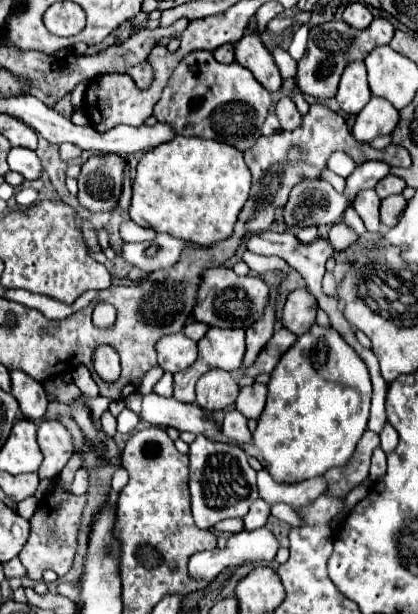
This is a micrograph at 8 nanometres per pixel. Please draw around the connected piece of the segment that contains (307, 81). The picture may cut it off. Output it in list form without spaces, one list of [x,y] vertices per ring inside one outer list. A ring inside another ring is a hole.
[[[383,18],[373,20],[373,24],[363,32],[349,28],[349,24],[345,24],[343,20],[325,22],[321,26],[313,28],[309,32],[309,42],[307,42],[305,56],[301,58],[299,68],[297,68],[297,78],[295,78],[297,88],[301,90],[301,94],[313,96],[317,100],[333,98],[335,92],[337,92],[337,84],[339,84],[339,78],[341,78],[345,66],[353,60],[363,60],[375,46],[389,44],[393,34],[395,34],[393,26]]]

